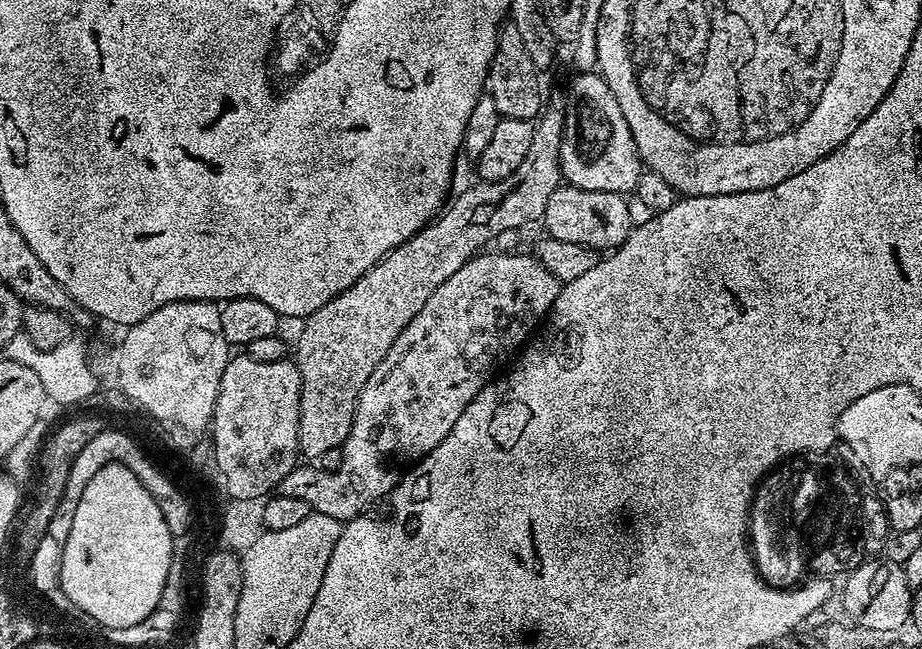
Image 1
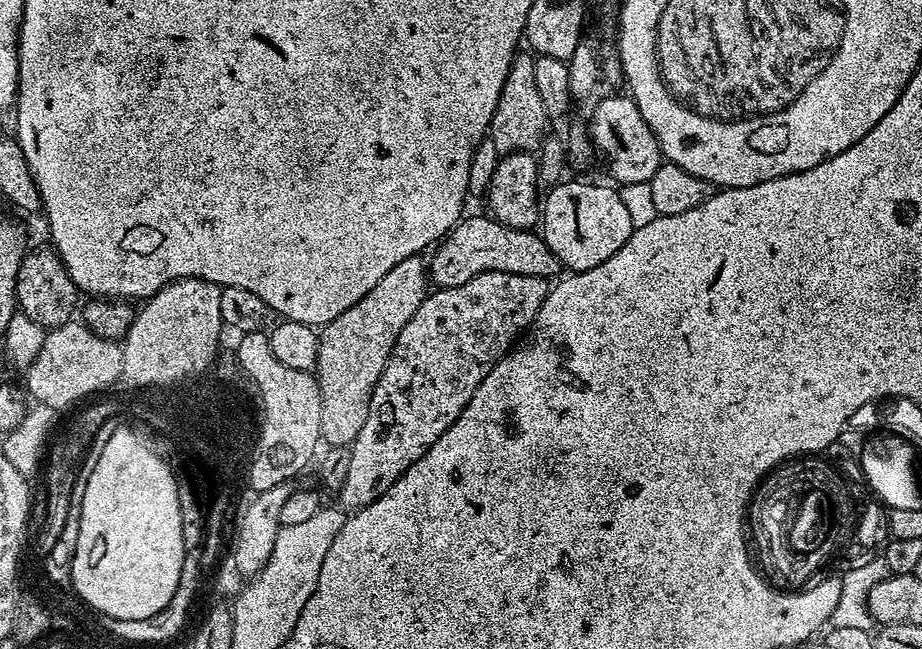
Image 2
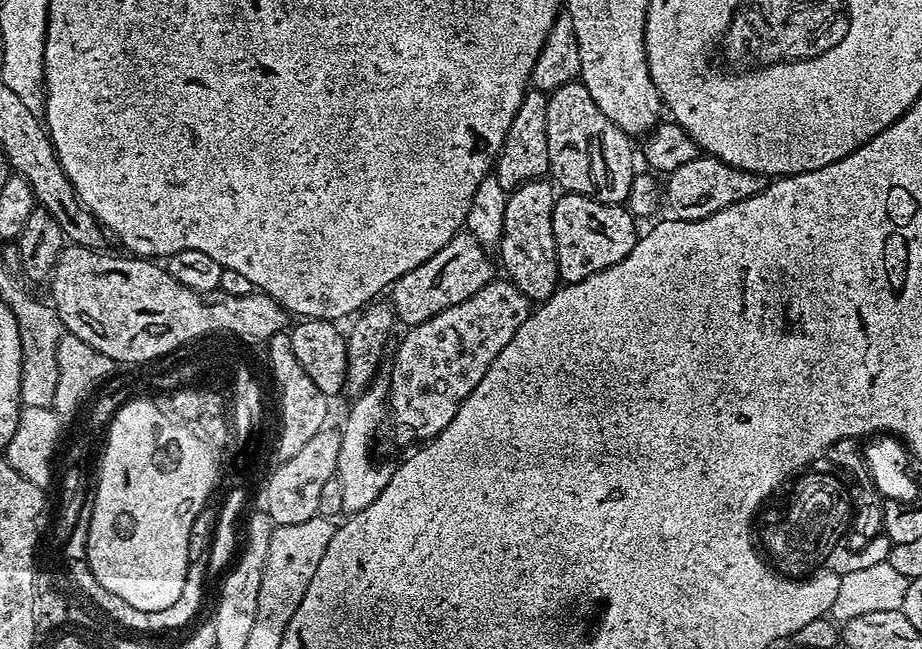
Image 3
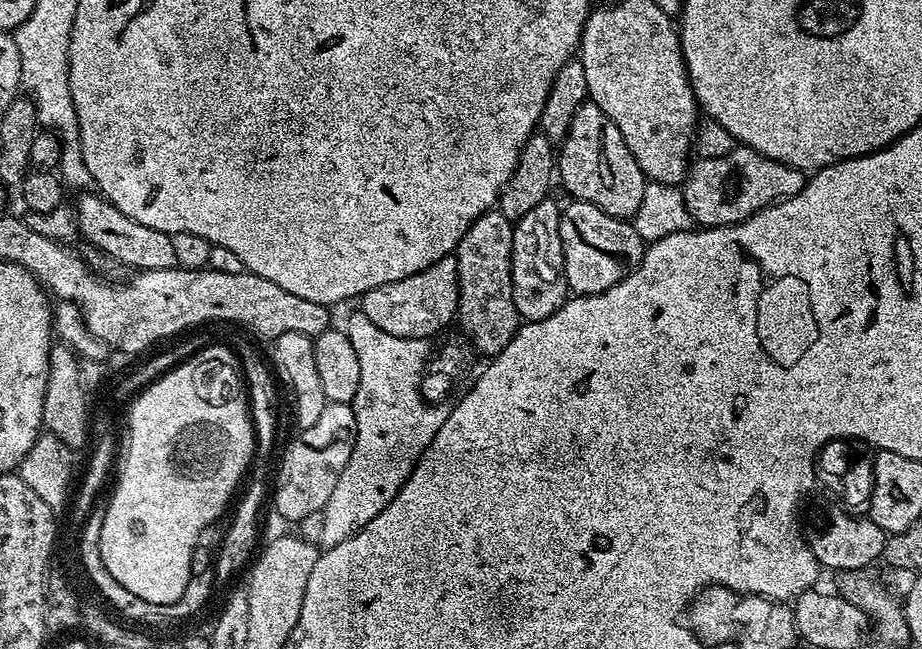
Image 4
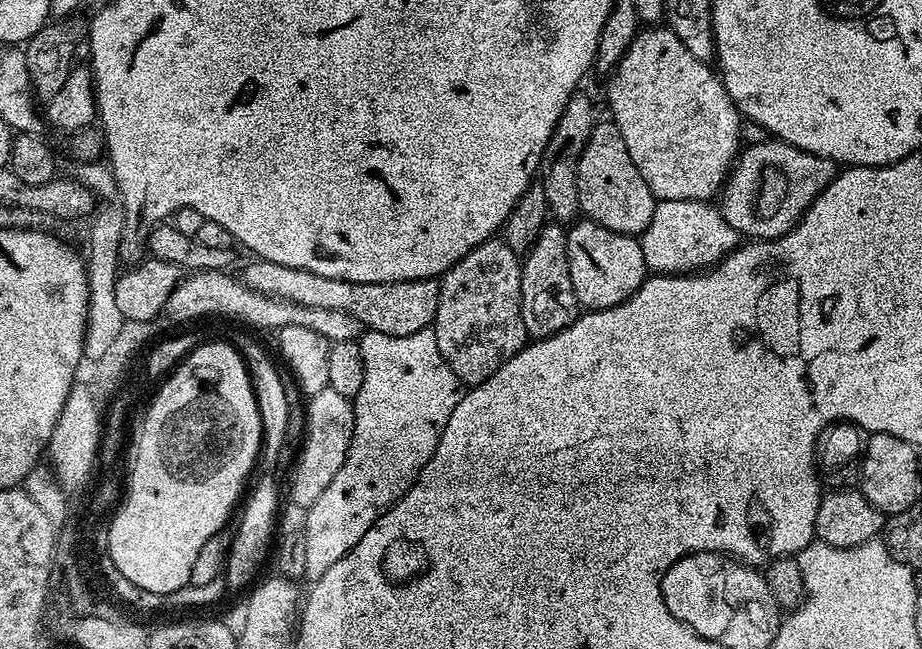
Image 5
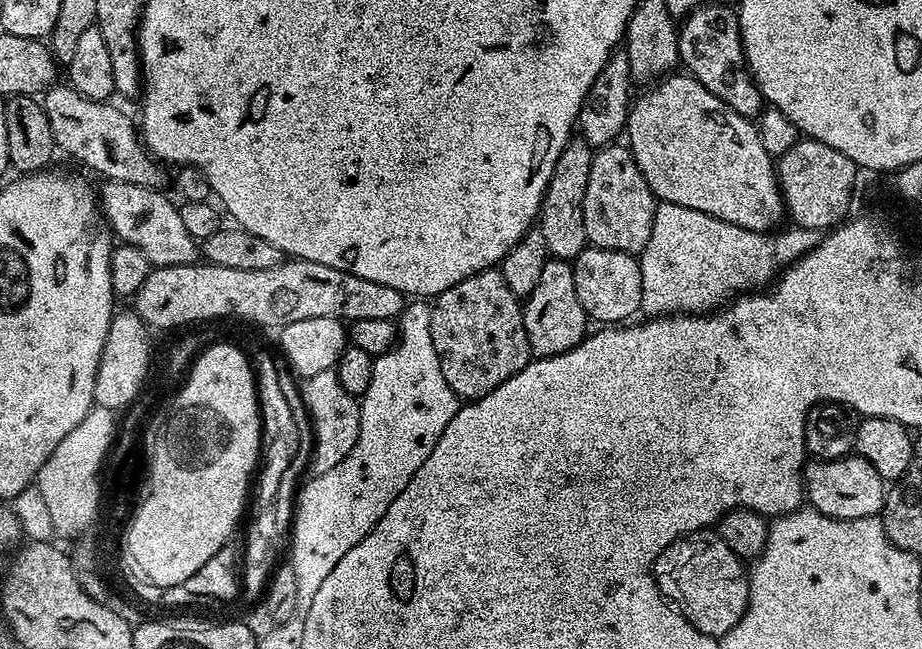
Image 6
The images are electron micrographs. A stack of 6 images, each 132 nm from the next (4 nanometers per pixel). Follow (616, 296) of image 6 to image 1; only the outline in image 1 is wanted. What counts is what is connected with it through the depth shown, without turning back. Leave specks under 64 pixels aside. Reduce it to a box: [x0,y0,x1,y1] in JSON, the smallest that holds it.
[542,186,633,250]

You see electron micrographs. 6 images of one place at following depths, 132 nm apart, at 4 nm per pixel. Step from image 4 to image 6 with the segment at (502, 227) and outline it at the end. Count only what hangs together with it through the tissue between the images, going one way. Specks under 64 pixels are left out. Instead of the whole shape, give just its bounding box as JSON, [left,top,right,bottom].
[430,267,533,402]

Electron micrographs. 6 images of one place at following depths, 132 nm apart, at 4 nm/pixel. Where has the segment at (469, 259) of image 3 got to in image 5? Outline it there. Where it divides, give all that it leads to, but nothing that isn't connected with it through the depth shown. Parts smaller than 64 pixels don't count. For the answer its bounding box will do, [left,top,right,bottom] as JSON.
[242,258,439,336]

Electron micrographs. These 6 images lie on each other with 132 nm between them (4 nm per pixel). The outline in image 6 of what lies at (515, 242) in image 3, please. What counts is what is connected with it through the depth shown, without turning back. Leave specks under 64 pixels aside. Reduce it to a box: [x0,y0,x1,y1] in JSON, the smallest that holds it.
[522,258,590,357]

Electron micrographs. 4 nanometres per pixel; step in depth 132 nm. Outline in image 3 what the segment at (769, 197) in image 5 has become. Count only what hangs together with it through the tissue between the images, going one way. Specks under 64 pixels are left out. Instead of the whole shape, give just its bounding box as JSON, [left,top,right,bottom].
[662,154,766,220]

